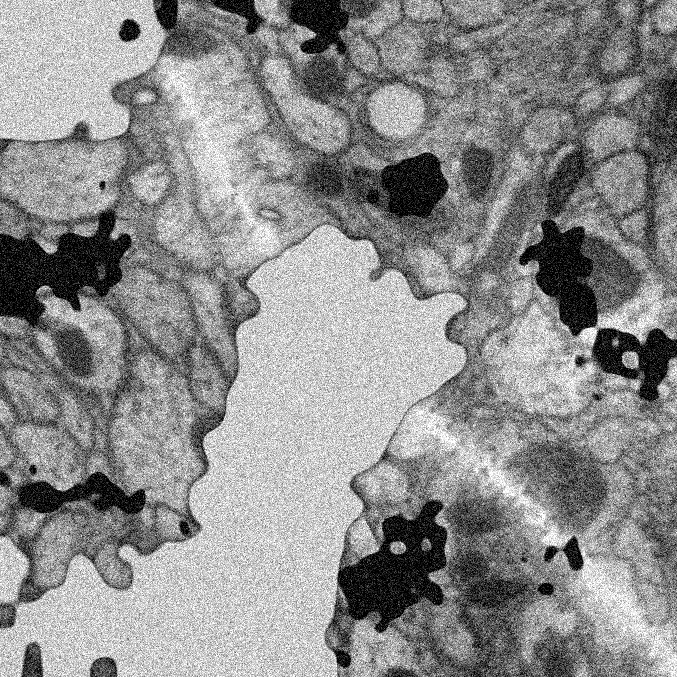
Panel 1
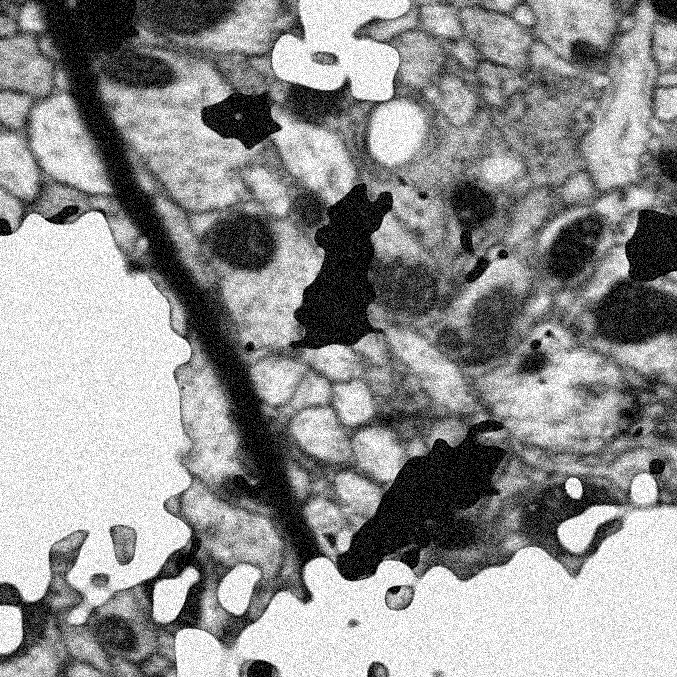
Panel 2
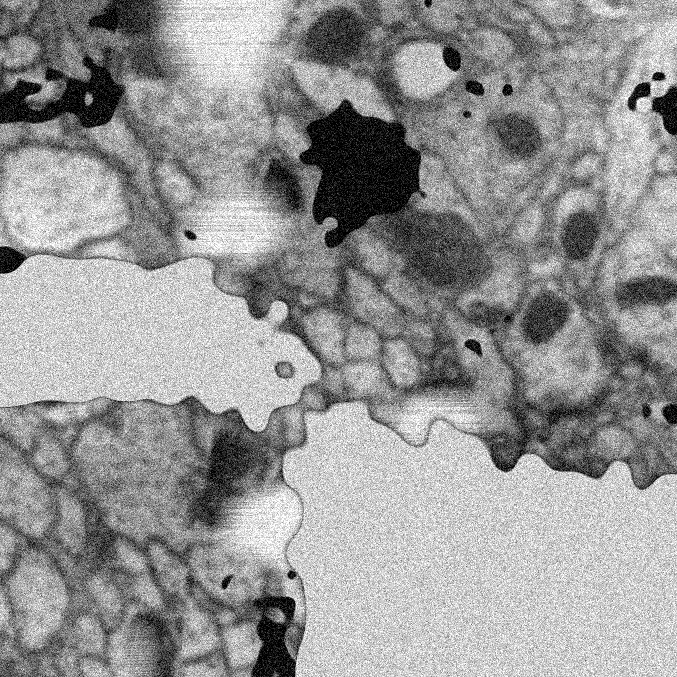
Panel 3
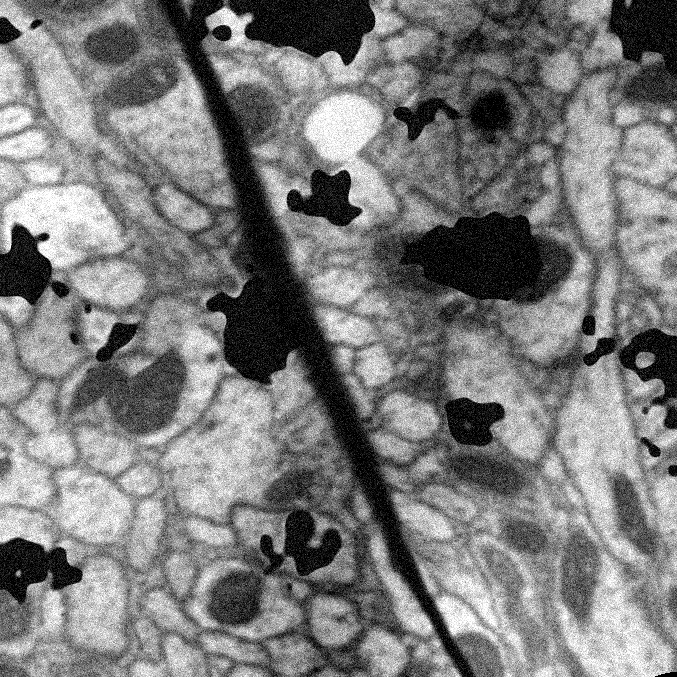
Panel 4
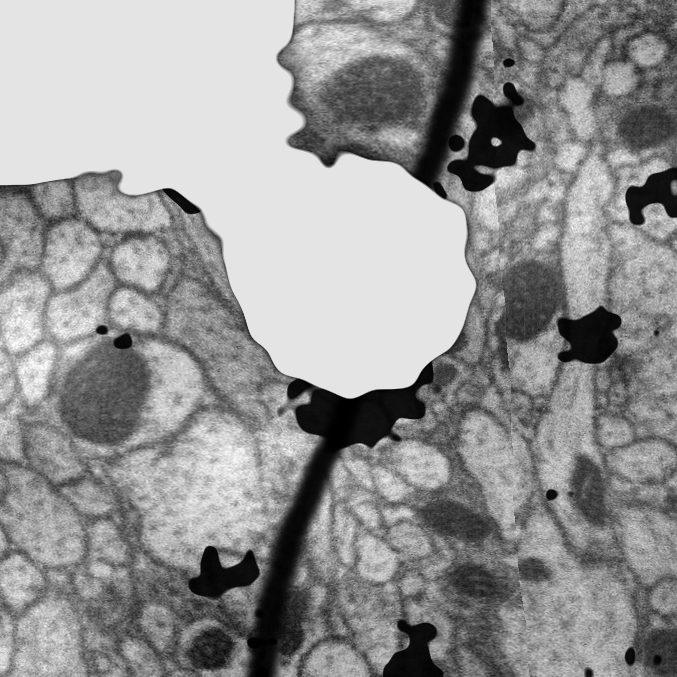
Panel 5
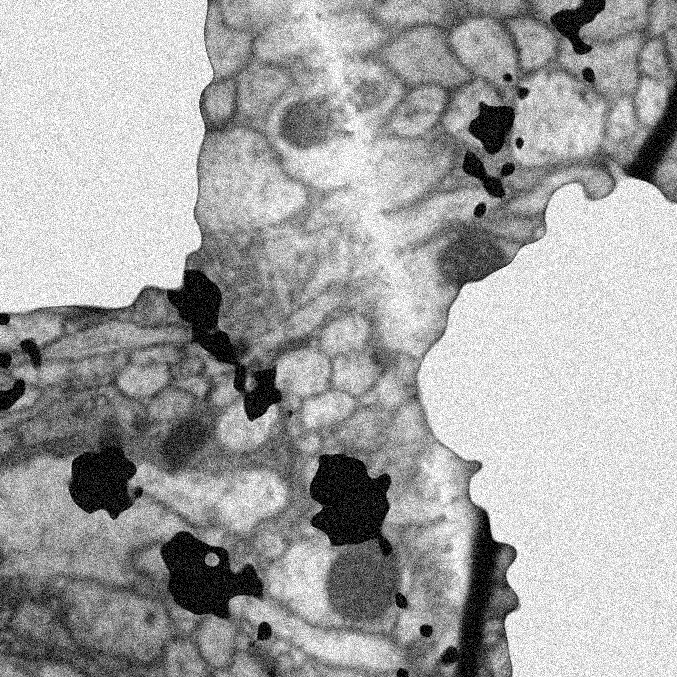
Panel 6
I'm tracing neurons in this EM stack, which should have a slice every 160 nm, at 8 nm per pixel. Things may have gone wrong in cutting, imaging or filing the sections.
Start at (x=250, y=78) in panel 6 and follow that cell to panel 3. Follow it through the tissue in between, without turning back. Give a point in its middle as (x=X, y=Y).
(x=1, y=415)

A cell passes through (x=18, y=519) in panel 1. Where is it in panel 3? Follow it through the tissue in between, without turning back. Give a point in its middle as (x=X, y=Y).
(x=1, y=544)

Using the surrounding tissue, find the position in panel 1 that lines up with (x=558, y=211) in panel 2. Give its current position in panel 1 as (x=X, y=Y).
(x=546, y=159)

